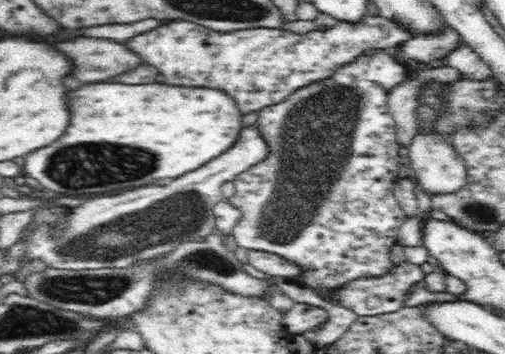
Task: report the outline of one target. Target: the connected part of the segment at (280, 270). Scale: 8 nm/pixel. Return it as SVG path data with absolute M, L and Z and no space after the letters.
M247 249L246 254L248 267L264 276L283 276L297 280L302 273L300 268L281 258L281 255L251 249Z

